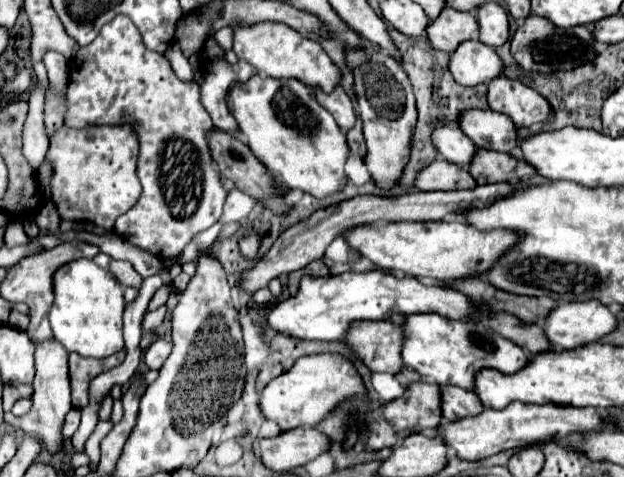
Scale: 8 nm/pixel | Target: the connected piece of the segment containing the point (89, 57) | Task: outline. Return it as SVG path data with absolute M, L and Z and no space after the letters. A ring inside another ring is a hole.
M117 16L109 22L101 34L71 60L71 82L65 98L65 126L85 128L101 124L121 124L123 118L133 122L139 138L139 164L137 176L143 192L137 204L117 218L115 232L129 240L133 246L149 250L161 258L175 258L185 244L201 230L213 226L223 212L227 190L213 168L213 160L207 148L207 132L213 130L213 122L201 104L201 88L197 82L181 82L169 60L153 50L147 50L141 42L139 30L127 16Z

